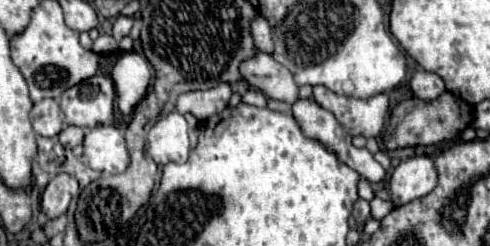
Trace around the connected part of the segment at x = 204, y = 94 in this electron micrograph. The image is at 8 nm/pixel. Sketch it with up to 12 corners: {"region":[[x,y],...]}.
{"region":[[228,83],[178,97],[176,109],[208,119],[232,95]]}

